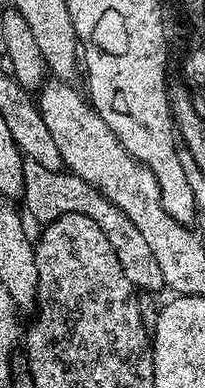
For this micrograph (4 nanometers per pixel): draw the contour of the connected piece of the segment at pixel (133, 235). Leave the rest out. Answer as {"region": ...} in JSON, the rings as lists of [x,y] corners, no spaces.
{"region":[[[23,160],[24,191],[20,198],[21,204],[26,204],[25,212],[35,217],[41,223],[49,223],[60,219],[60,215],[75,213],[76,215],[88,215],[108,235],[108,243],[112,243],[112,251],[116,251],[116,259],[120,259],[120,267],[124,267],[124,275],[134,284],[135,290],[143,294],[154,293],[164,286],[164,275],[160,275],[160,263],[152,255],[144,235],[140,235],[138,228],[128,220],[124,211],[116,207],[109,199],[102,196],[102,192],[93,189],[84,179],[80,179],[75,173],[59,171],[53,173],[48,167],[40,167],[40,163],[32,163]]]}

